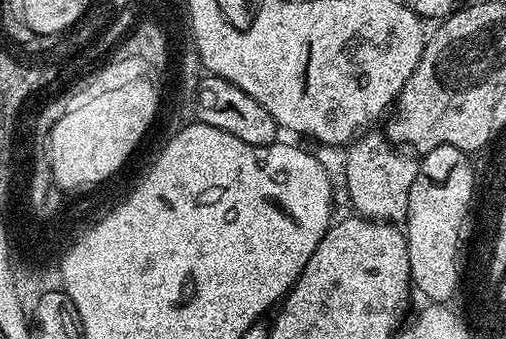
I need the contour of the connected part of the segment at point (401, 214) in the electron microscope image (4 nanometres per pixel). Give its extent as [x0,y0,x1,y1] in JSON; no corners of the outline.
[345,131,419,222]

